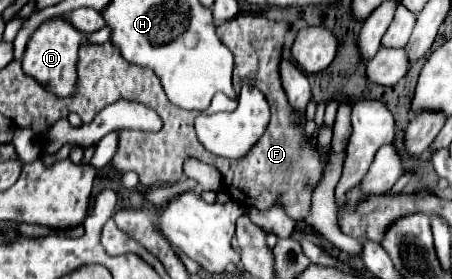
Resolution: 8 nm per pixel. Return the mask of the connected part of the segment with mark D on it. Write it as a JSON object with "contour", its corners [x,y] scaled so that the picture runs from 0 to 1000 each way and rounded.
{"contour":[[[108,68],[86,90],[86,104],[69,125],[55,197],[51,197],[51,254],[69,269],[82,297],[108,305],[117,333],[131,333],[131,348],[162,348],[170,333],[170,176],[179,154],[175,111],[157,97],[153,82],[139,82],[139,68]]]}

